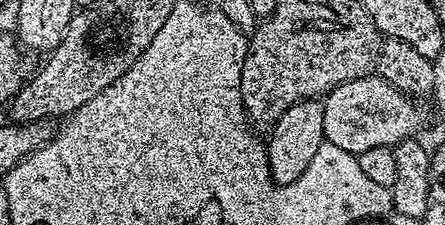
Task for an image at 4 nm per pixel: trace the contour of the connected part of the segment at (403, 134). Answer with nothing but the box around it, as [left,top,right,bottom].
[322,74,420,156]

